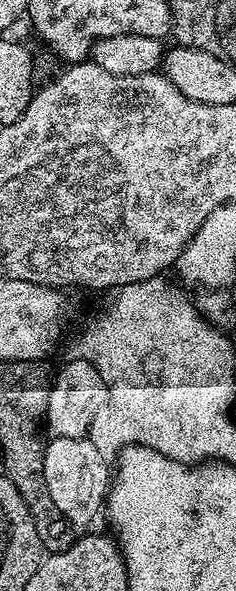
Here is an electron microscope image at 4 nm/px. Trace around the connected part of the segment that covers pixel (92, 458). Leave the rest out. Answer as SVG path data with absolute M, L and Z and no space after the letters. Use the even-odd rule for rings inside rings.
M90 438L51 439L45 449L45 485L49 485L49 497L53 497L53 505L67 518L72 528L87 527L101 515L107 501L108 460L103 458Z

